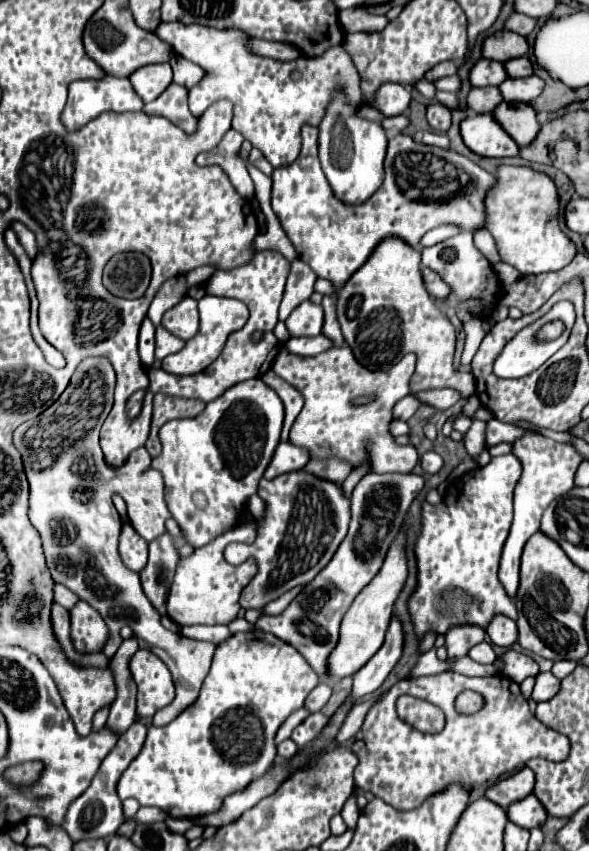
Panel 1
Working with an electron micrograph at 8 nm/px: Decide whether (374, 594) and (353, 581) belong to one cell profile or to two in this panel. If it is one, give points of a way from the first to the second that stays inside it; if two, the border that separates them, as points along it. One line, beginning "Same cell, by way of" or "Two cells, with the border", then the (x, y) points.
Two cells, with the border (339, 637), (343, 617), (350, 609), (354, 598), (365, 589), (372, 581), (372, 578), (380, 571), (388, 548), (393, 542)

